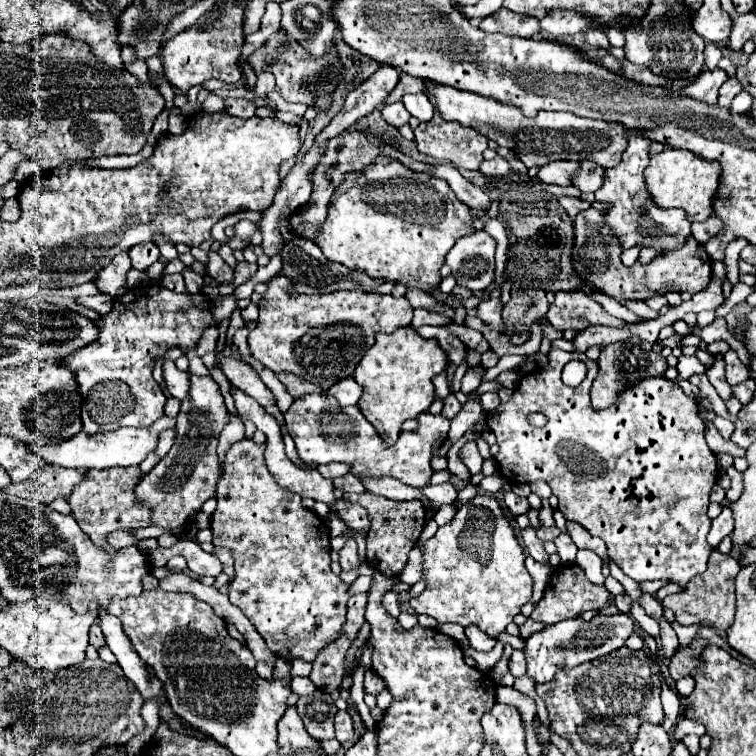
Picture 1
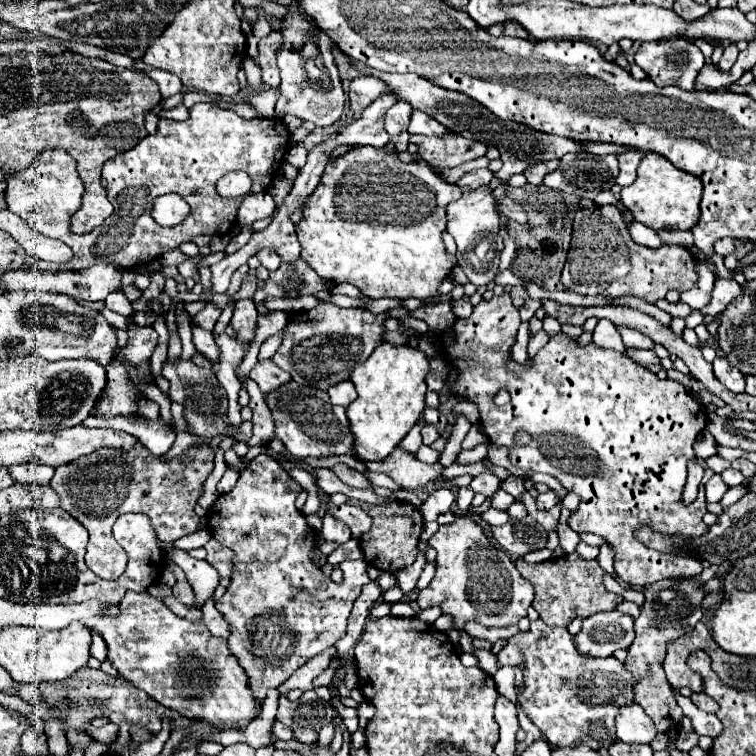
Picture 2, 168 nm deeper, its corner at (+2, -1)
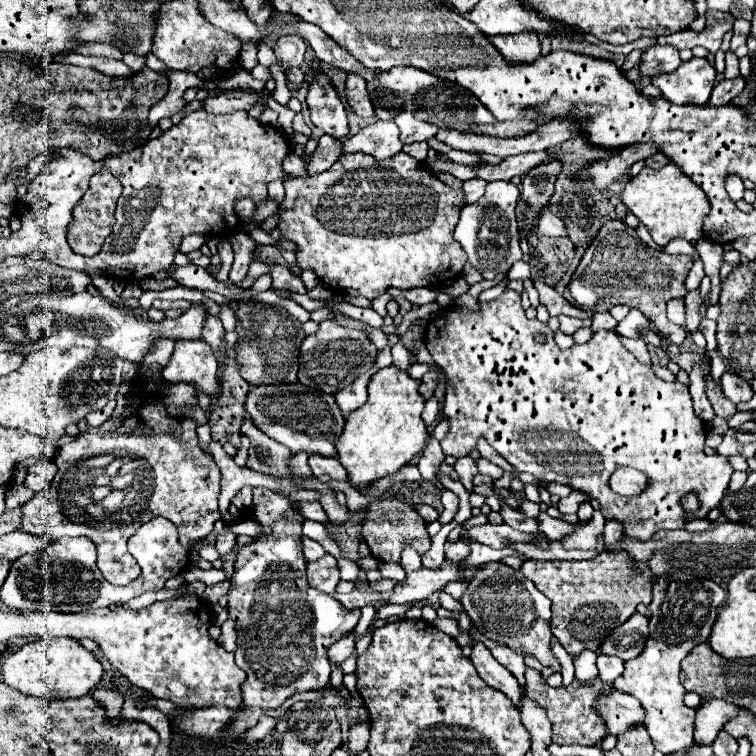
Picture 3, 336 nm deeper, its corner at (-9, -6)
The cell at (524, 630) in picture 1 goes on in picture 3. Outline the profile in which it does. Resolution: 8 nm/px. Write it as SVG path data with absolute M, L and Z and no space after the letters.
M527 668L525 672L525 696L533 702L537 702L545 712L549 722L553 724L553 742L555 744L583 744L583 746L595 746L601 744L603 738L609 734L605 720L601 718L601 714L595 710L599 698L607 696L613 686L609 682L599 680L599 676L595 676L593 680L587 680L585 684L581 684L577 678L569 684L569 686L559 686L559 688L551 688L547 686L547 680L543 678L543 674L535 668Z

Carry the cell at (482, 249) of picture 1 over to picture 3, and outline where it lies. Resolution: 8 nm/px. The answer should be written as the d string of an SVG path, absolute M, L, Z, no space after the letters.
M489 182L485 194L477 202L467 204L461 210L459 224L455 228L455 240L459 240L461 248L469 256L469 262L481 272L481 276L485 280L495 280L497 274L507 272L511 268L511 264L517 262L517 260L521 260L521 256L523 256L523 252L519 248L519 230L517 230L517 222L515 222L515 204L517 204L517 198L519 198L519 188L515 184L511 184L511 182Z

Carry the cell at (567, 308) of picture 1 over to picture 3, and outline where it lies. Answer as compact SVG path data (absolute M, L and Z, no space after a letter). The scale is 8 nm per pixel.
M559 316L559 322L561 322L559 330L565 332L565 334L573 334L581 326L589 326L589 320L577 320L577 318L571 318L571 316Z

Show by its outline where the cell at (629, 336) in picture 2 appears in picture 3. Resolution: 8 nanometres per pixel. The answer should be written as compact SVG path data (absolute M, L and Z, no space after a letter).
M633 308L627 314L627 318L617 324L617 332L627 336L627 338L641 338L643 328L649 328L649 320L637 308Z

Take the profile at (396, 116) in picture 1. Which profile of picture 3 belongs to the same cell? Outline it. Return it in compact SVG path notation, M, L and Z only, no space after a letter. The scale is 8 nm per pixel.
M403 112L395 118L399 130L401 130L401 142L403 144L413 144L413 142L421 142L421 140L429 140L435 136L435 132L439 130L435 124L429 122L421 122L417 120L411 112Z

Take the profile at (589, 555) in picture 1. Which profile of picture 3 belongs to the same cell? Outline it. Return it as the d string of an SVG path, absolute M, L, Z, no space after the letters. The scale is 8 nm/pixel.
M609 520L605 524L605 532L603 532L603 542L605 542L605 548L615 552L615 550L623 550L621 548L621 538L623 538L623 528L619 522L615 520Z

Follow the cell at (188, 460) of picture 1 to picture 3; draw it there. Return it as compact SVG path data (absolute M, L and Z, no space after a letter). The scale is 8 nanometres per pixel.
M179 340L171 362L163 370L163 378L171 384L187 382L197 392L205 392L209 398L219 398L221 384L217 368L219 364L205 340Z

